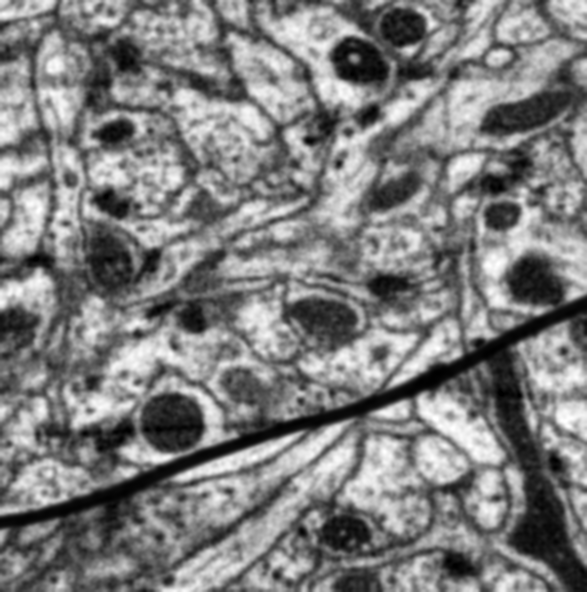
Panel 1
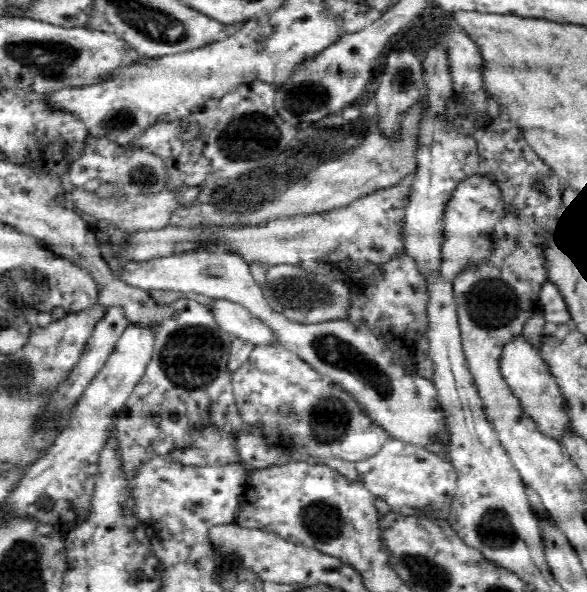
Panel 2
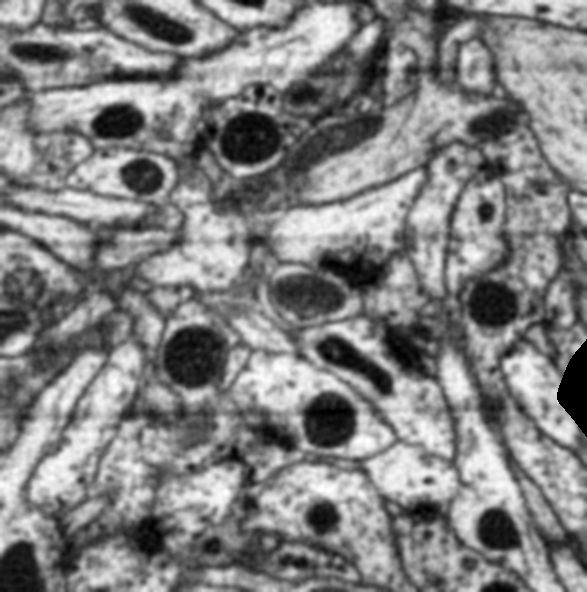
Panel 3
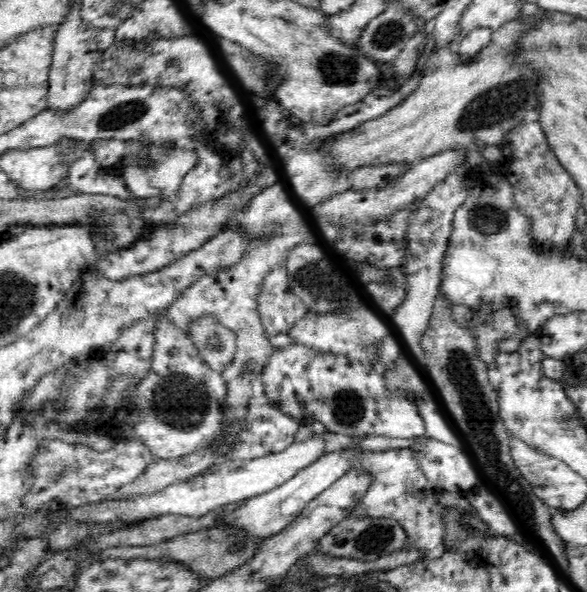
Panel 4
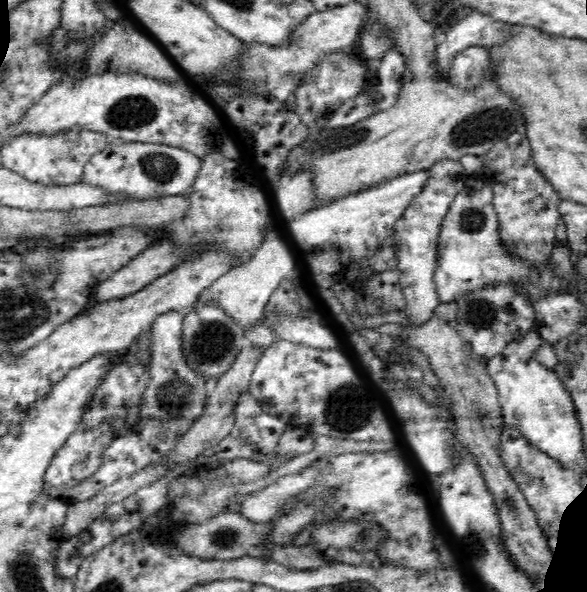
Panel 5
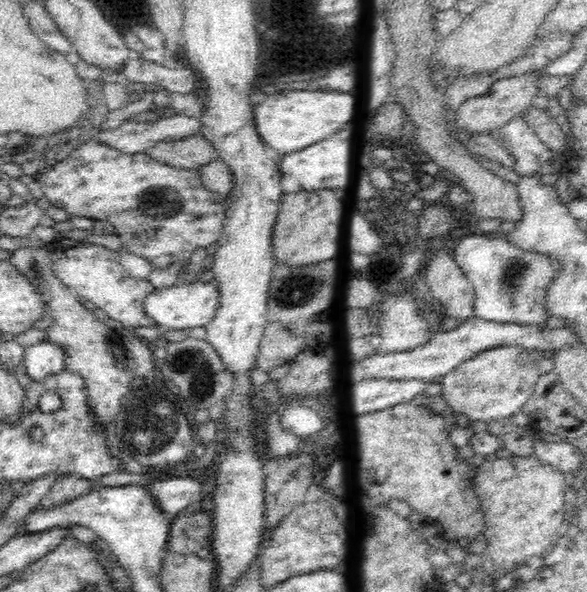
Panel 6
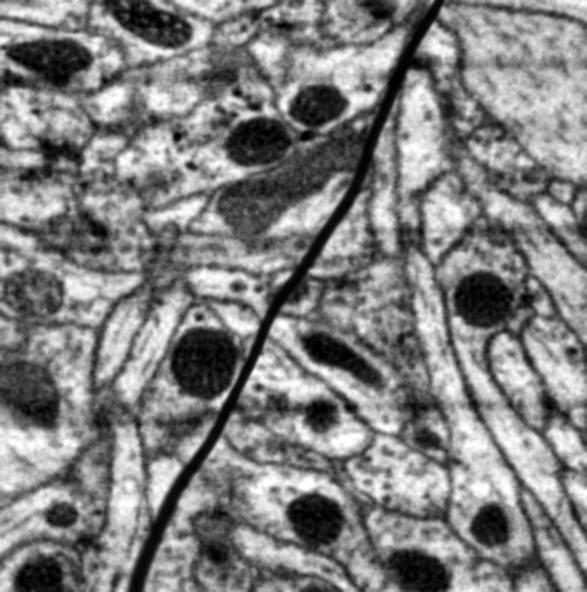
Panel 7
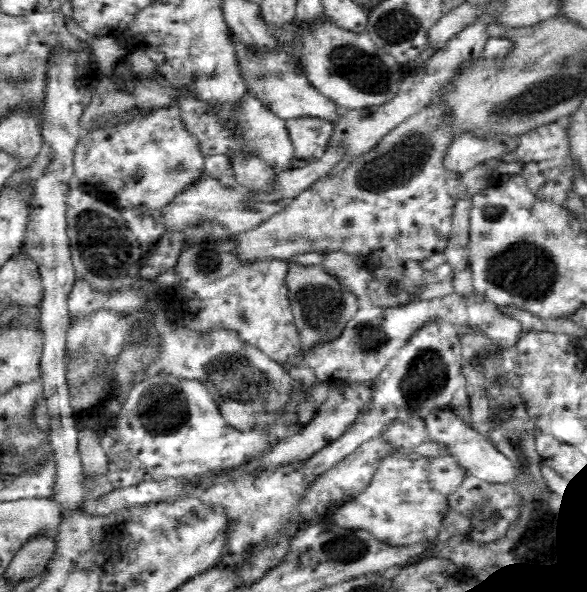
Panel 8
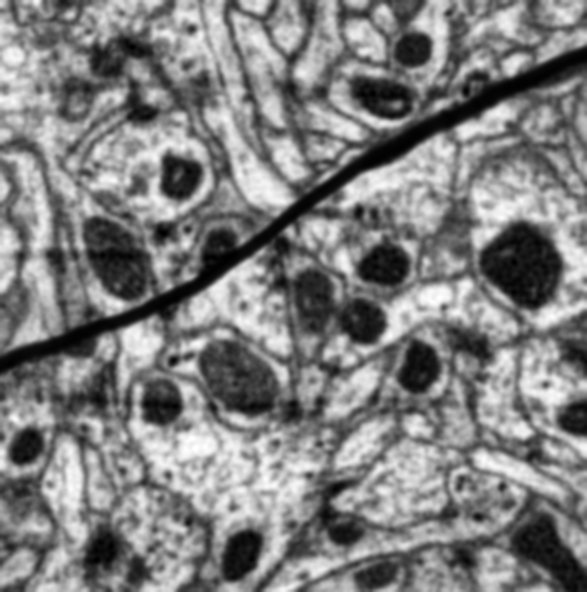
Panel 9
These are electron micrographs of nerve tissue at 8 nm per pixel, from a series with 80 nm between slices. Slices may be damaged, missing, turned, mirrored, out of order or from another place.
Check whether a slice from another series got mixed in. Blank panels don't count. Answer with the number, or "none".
6

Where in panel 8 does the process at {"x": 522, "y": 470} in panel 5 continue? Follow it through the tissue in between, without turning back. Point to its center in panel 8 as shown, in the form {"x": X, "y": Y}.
{"x": 568, "y": 459}

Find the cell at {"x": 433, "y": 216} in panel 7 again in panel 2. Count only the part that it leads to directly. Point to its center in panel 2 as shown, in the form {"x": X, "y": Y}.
{"x": 479, "y": 207}

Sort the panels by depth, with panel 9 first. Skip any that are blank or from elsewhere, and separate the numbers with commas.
9, 8, 1, 4, 5, 3, 2, 7

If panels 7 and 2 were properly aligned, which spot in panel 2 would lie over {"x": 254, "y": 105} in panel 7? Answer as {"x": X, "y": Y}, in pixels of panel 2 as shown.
{"x": 245, "y": 101}

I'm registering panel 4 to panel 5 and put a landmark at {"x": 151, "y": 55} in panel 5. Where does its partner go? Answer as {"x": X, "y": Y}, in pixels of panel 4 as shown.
{"x": 148, "y": 55}

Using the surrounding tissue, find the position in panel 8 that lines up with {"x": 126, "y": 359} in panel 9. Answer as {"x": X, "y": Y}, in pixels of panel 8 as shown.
{"x": 128, "y": 375}

